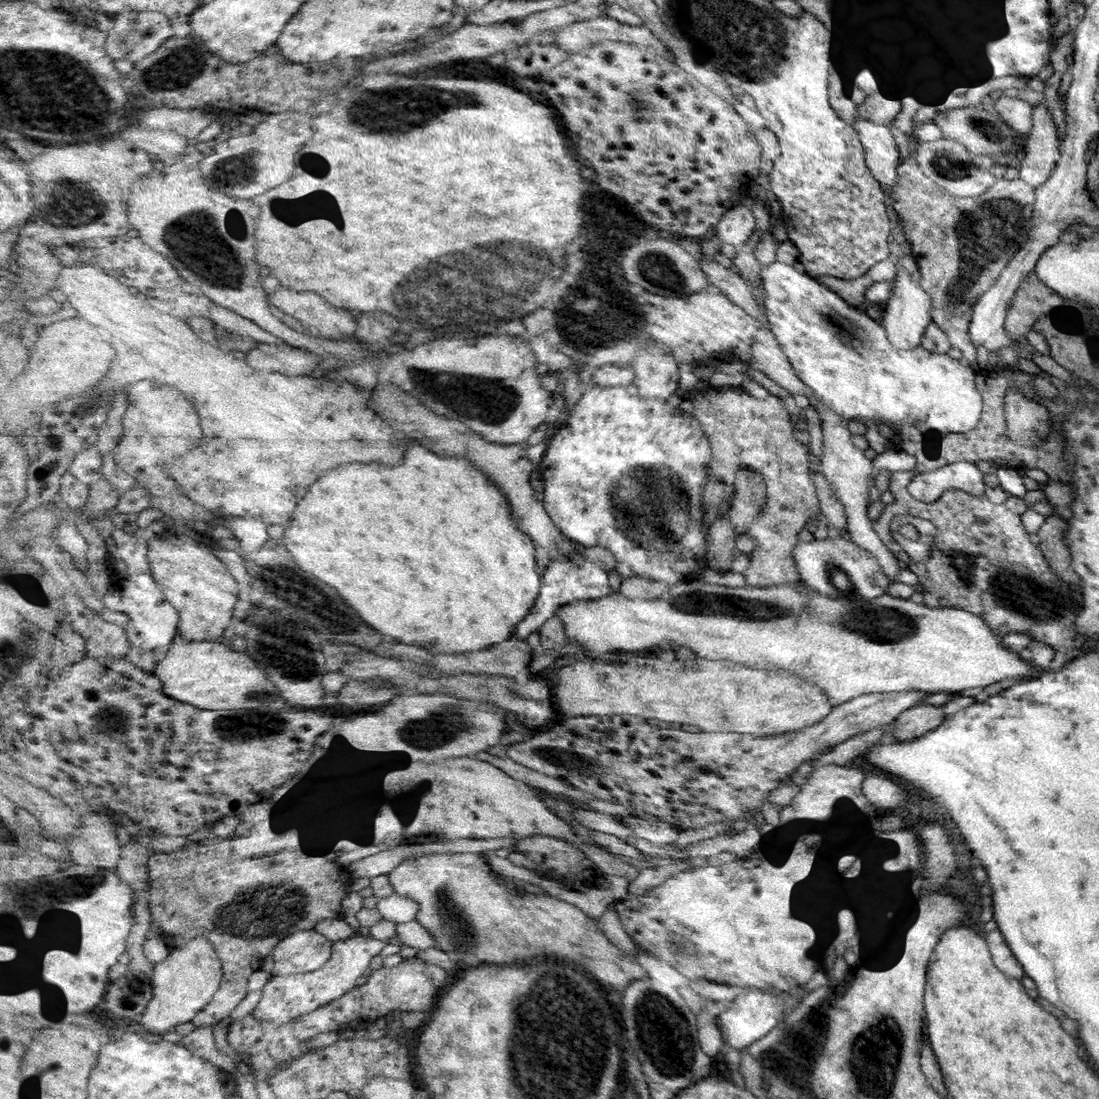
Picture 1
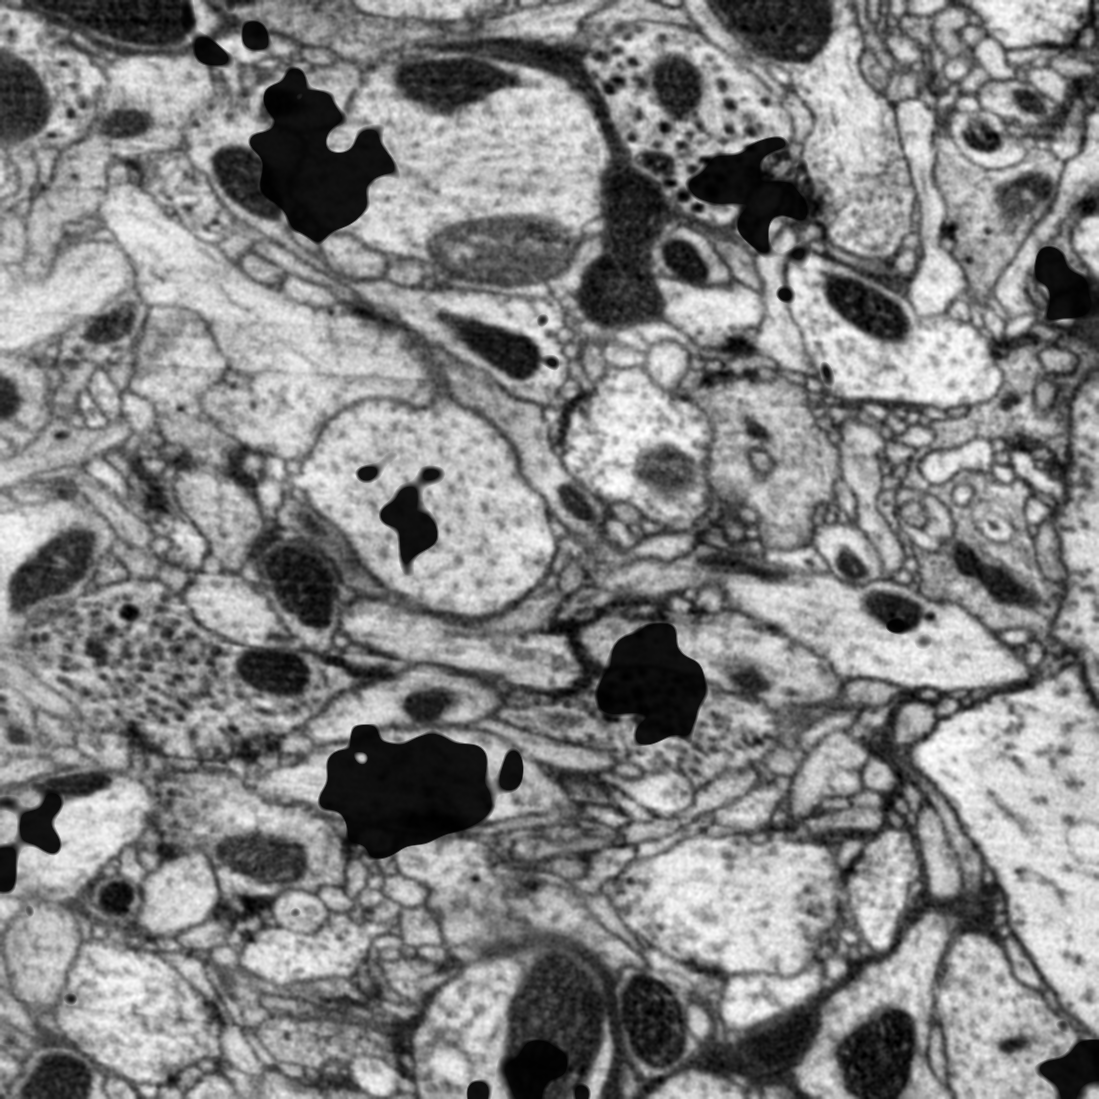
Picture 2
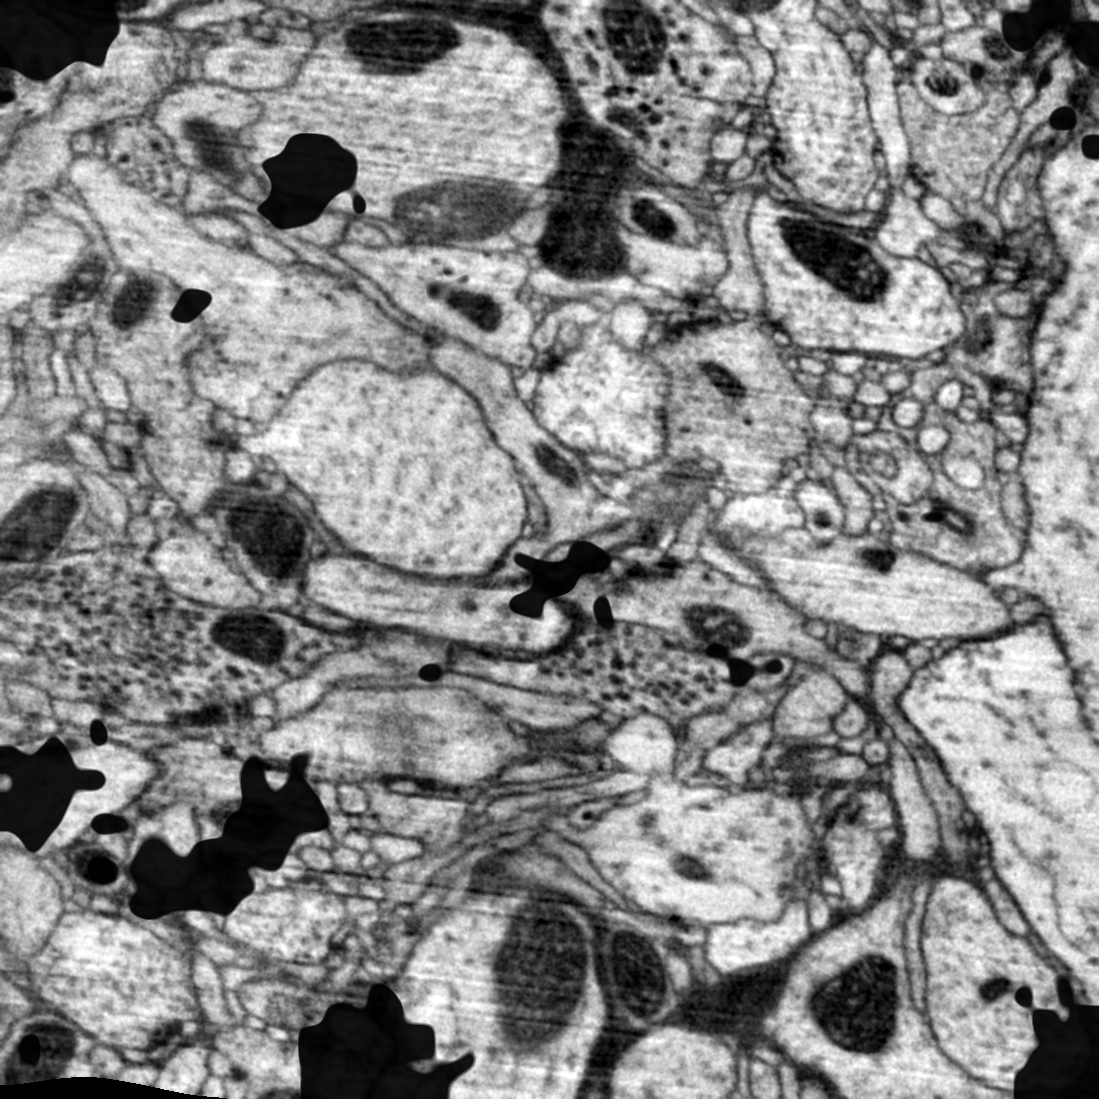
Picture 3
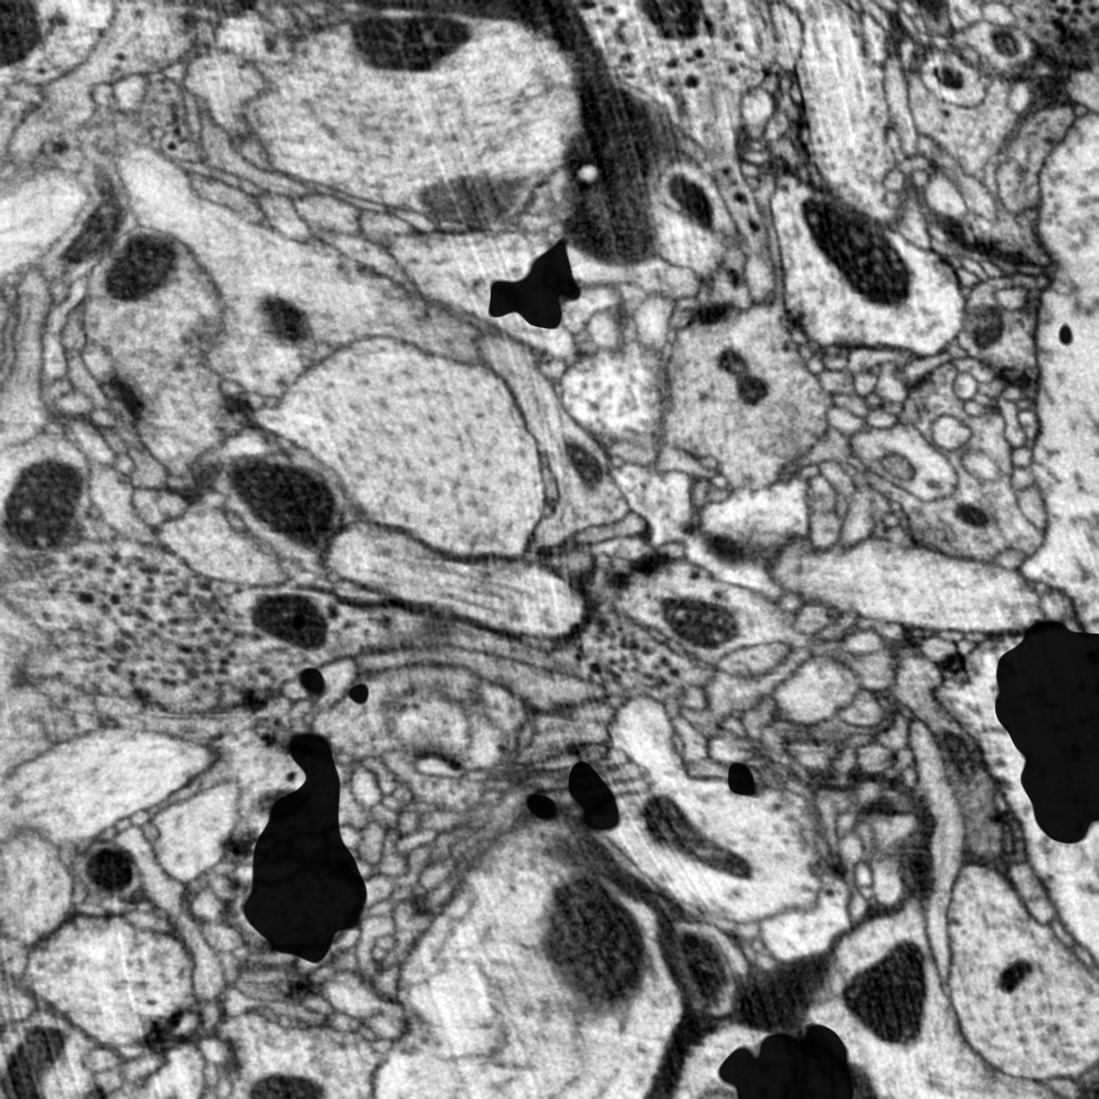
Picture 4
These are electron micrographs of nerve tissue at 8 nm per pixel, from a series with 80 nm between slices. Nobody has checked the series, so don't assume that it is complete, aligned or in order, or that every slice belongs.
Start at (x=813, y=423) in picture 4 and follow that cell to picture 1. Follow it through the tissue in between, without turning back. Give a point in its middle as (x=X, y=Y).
(x=748, y=432)

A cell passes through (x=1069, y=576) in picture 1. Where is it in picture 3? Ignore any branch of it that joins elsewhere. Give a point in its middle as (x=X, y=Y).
(x=1015, y=509)

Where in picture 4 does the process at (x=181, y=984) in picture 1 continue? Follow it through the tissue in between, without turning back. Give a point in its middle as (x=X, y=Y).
(x=196, y=833)

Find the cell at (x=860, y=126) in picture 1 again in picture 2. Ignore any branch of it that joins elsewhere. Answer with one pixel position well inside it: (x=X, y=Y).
(x=939, y=279)

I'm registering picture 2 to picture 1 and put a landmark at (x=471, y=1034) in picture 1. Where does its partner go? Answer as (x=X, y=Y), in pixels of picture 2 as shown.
(x=467, y=1037)

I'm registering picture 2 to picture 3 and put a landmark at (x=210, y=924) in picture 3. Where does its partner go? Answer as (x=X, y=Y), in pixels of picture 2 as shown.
(x=230, y=960)

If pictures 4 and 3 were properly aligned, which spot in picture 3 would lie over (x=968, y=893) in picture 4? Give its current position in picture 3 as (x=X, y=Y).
(x=944, y=906)

